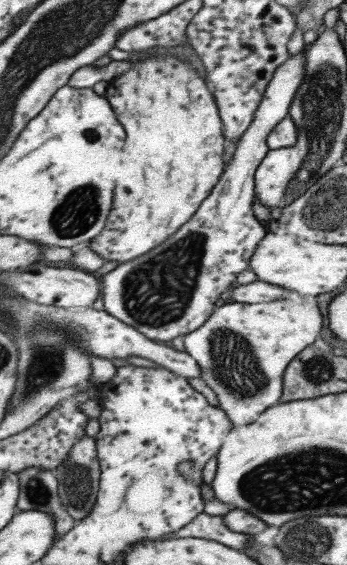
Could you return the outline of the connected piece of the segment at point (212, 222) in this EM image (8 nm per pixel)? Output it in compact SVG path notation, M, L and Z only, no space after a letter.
M301 49L296 55L288 56L287 60L274 70L252 121L236 142L230 162L223 169L210 193L200 202L194 215L178 227L176 233L170 235L164 243L154 246L149 252L130 261L119 263L111 271L99 276L100 286L102 286L102 307L108 315L133 327L138 333L155 342L171 341L178 335L185 336L200 327L216 307L214 302L219 298L219 294L226 291L228 287L232 287L236 274L240 274L247 268L255 247L266 235L266 229L254 218L250 208L254 195L254 172L264 154L269 150L265 142L266 134L280 119L287 116L288 107L294 99L297 85L303 76L304 52L305 49Z

